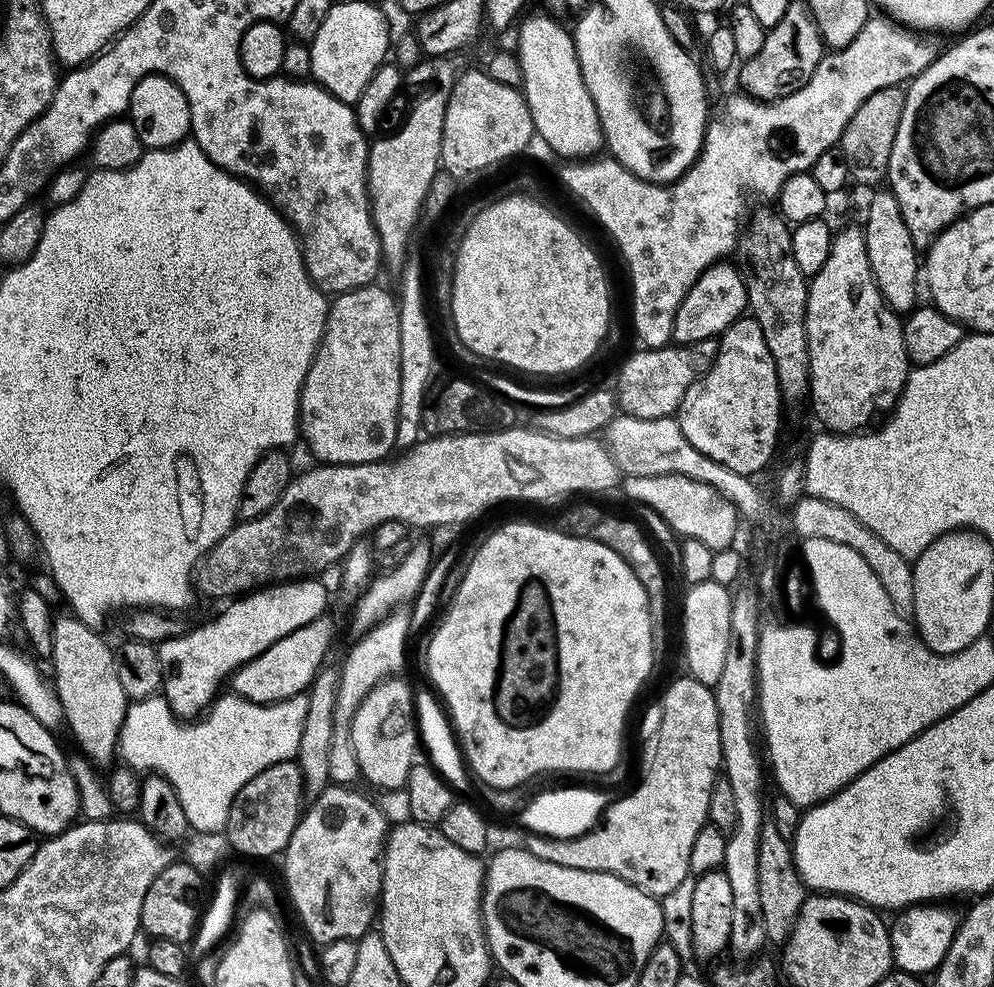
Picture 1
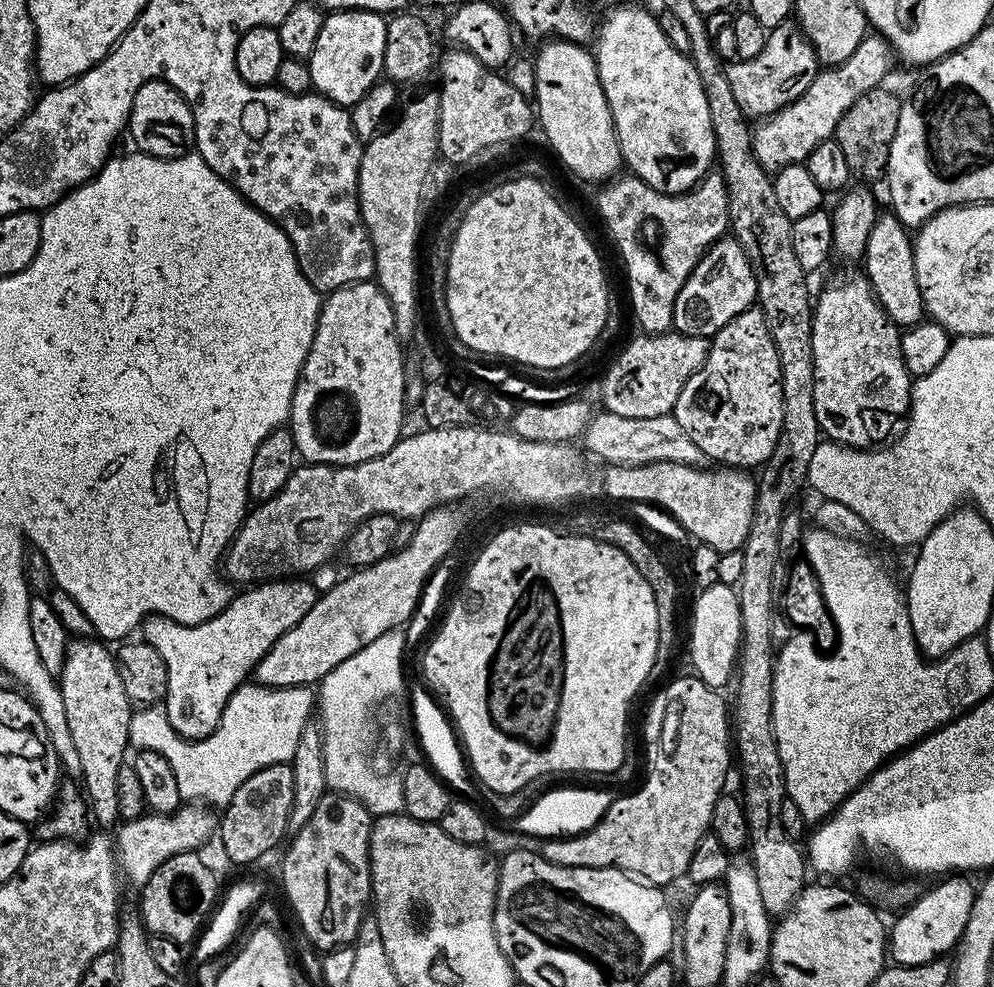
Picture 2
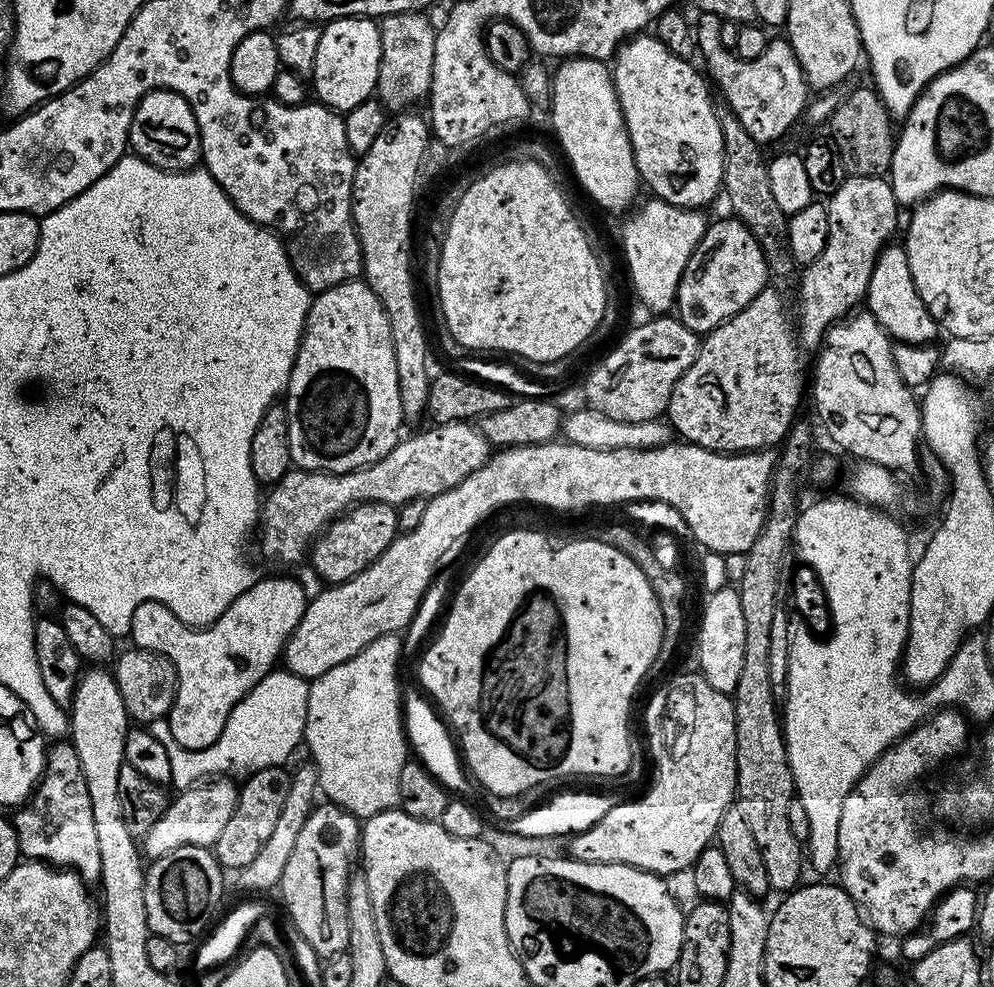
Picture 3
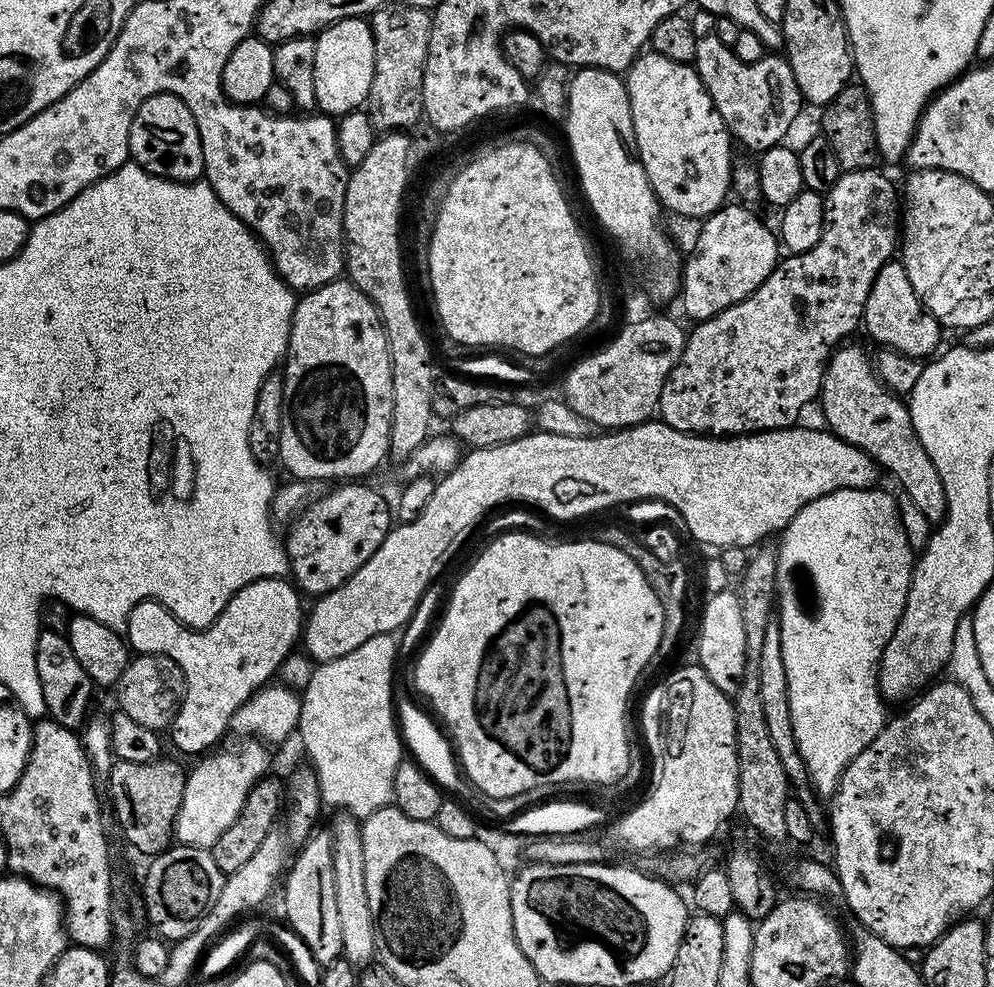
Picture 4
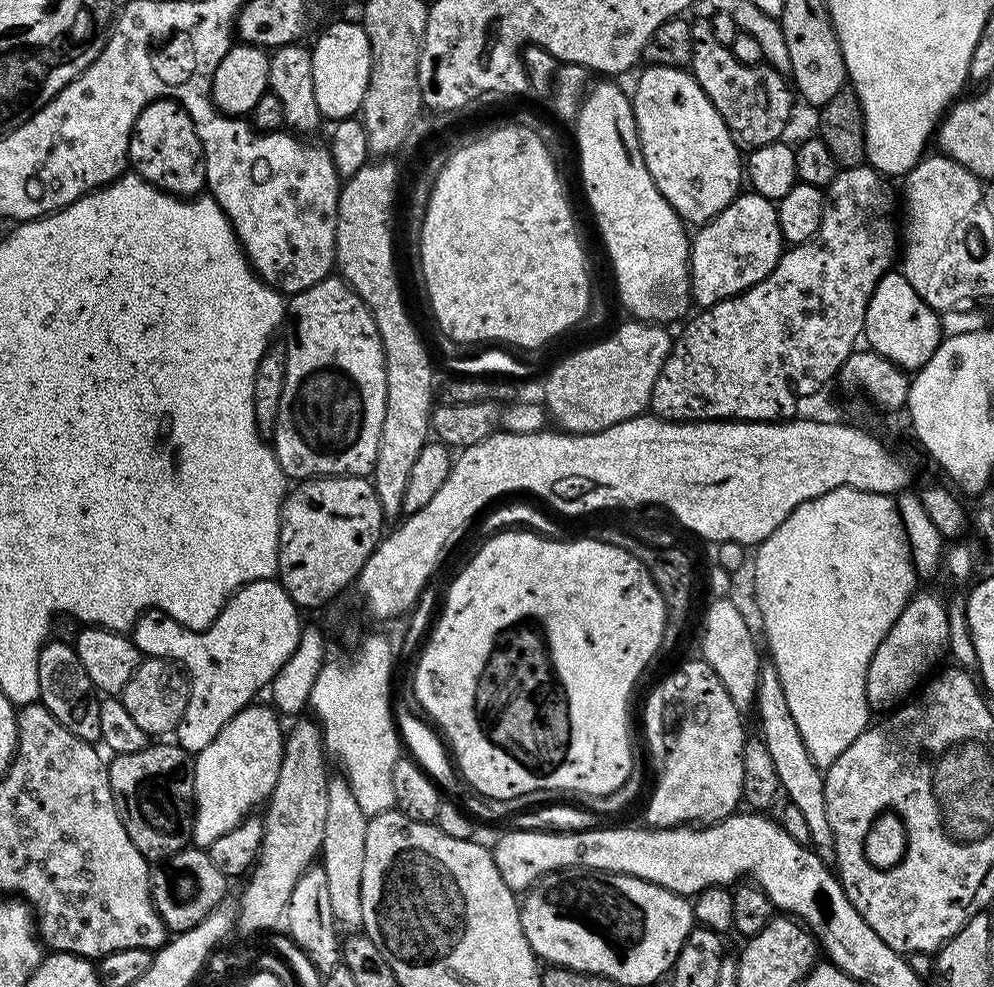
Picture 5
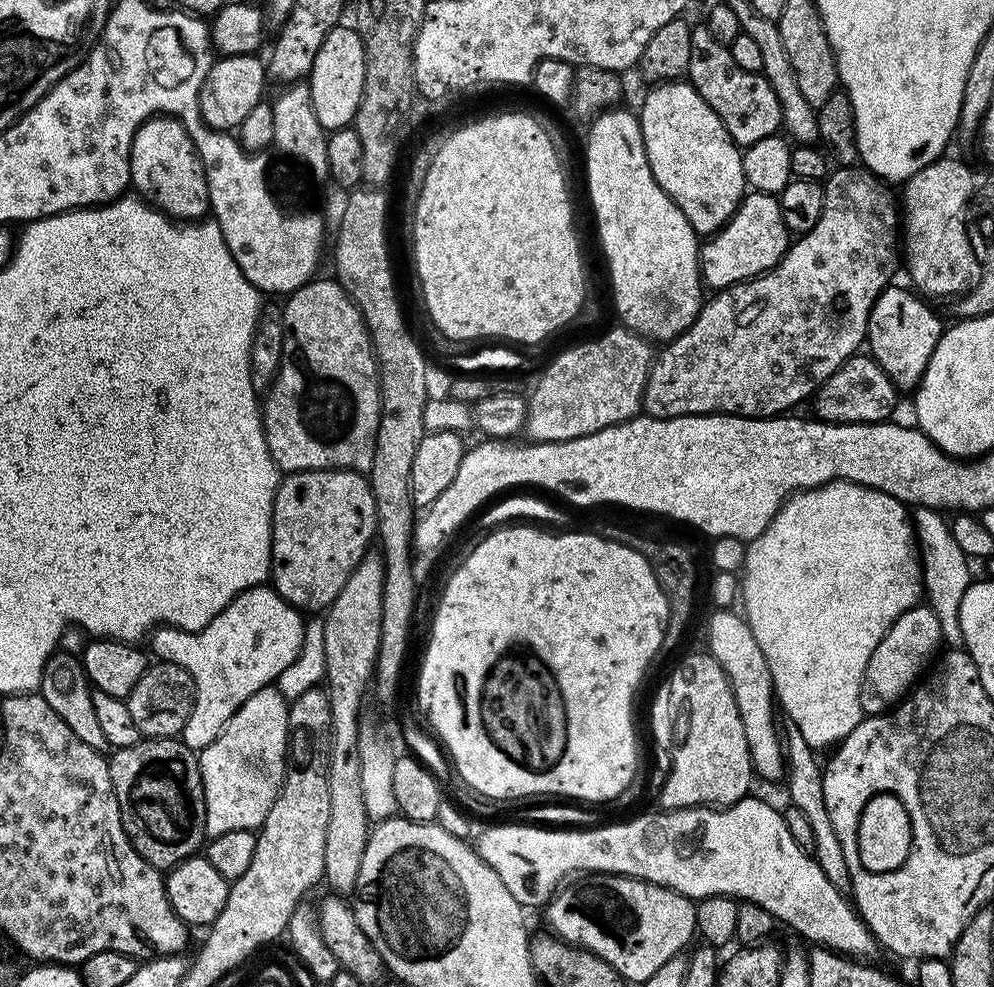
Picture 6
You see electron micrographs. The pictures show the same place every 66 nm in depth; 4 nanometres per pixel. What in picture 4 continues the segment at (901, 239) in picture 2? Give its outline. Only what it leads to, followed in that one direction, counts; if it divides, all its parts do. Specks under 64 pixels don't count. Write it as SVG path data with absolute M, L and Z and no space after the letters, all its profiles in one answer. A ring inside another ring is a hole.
M900 262L884 264L874 278L874 286L870 286L870 298L866 298L863 331L868 331L877 340L877 345L897 348L907 356L928 358L941 347L940 326L941 321L924 308L914 292L904 265Z

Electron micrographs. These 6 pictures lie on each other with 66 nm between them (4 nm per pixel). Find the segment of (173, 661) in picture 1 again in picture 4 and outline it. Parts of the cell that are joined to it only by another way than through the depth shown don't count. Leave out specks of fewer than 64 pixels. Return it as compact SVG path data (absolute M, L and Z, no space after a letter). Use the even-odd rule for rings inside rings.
M287 579L250 582L250 586L242 586L242 590L238 590L230 598L222 614L218 614L211 626L203 630L188 628L157 600L143 600L138 602L138 606L134 606L134 610L130 610L126 629L129 649L136 654L162 654L178 662L184 675L184 701L180 703L170 729L172 744L178 751L204 754L215 749L225 739L224 731L229 731L235 711L267 685L273 679L272 675L275 677L279 673L284 660L294 652L302 636L300 599L301 593Z

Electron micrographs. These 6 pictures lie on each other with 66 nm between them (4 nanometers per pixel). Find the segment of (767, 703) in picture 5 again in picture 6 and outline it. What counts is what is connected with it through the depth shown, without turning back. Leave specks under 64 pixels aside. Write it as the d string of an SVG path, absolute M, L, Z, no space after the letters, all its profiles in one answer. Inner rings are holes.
M787 721L785 728L783 725L782 747L785 757L786 785L788 784L791 798L789 801L793 807L802 810L806 818L809 819L810 826L813 827L815 846L812 849L812 854L816 857L822 872L826 874L826 878L833 883L834 888L842 893L849 893L852 886L850 870L846 866L846 858L842 852L841 843L838 842L837 835L834 834L833 823L830 822L830 816L826 811L825 791L822 790L823 767L814 758L816 756L815 751L809 746L803 738L802 732L794 726L792 721Z

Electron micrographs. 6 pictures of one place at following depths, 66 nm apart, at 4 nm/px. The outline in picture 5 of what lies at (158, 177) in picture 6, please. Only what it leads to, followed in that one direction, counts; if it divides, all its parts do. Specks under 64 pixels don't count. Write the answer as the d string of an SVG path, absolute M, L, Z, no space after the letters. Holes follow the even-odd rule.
M155 100L141 110L130 134L128 162L135 175L141 176L143 180L156 185L162 191L169 192L171 196L195 198L205 191L206 170L204 169L202 142L198 142L198 134L194 130L194 122L190 114L186 114L183 106L177 104L175 100Z

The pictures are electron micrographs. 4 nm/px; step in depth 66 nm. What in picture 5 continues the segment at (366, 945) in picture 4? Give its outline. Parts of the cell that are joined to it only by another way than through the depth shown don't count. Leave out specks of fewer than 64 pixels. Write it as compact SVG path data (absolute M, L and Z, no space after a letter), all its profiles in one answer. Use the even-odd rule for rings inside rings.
M333 775L328 782L326 794L326 827L322 833L319 863L326 874L326 891L330 893L330 910L334 910L337 925L344 930L356 930L362 925L362 866L366 862L366 830L369 817L362 812L351 792L351 786L343 775Z

